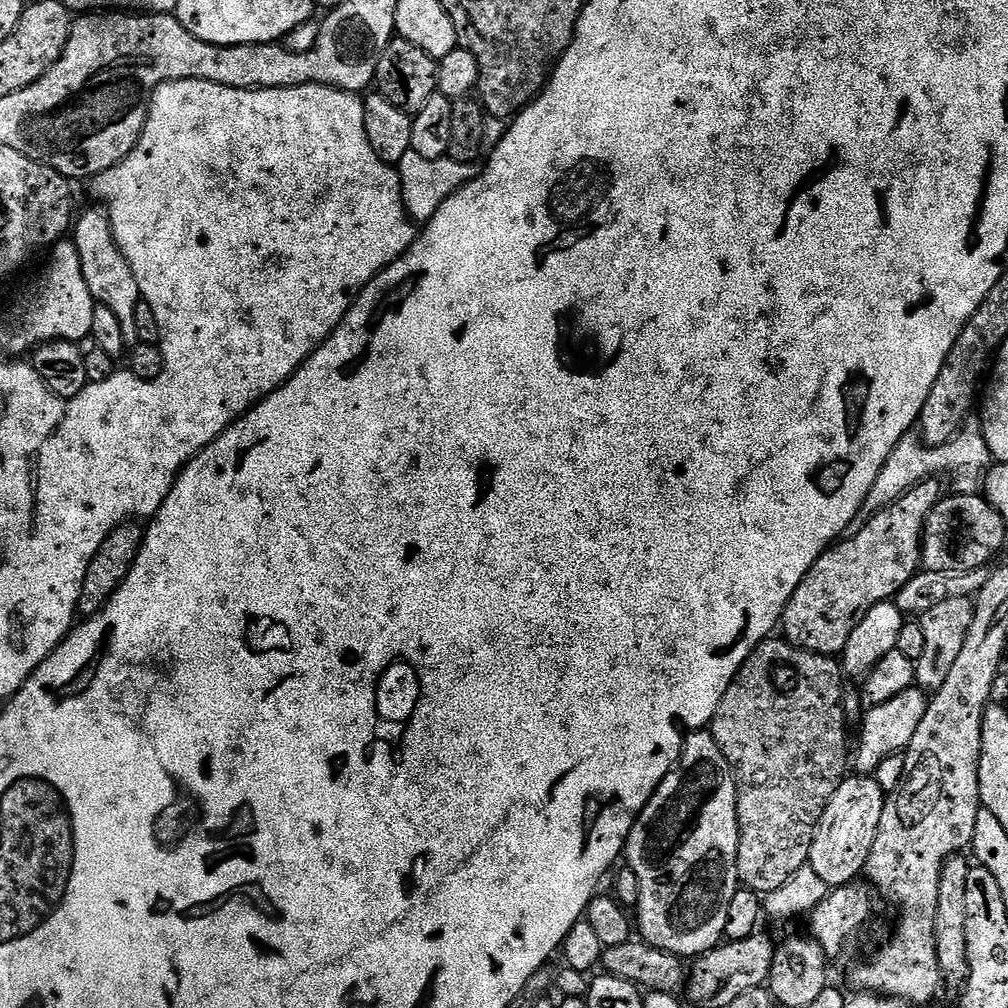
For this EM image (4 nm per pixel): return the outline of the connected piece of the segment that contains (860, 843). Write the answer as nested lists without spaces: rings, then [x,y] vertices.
[[[849,775],[840,783],[838,790],[834,790],[834,794],[822,814],[820,824],[816,827],[816,837],[808,855],[808,863],[818,873],[818,878],[822,878],[822,882],[828,884],[829,889],[842,888],[845,884],[853,883],[859,877],[856,875],[859,872],[861,875],[867,869],[868,859],[874,850],[874,838],[878,838],[878,826],[882,822],[885,799],[886,793],[872,776]]]

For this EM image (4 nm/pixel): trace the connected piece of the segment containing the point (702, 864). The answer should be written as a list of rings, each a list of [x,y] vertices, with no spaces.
[[[692,730],[684,736],[684,747],[680,750],[680,759],[677,760],[672,771],[666,774],[666,778],[658,786],[658,790],[650,798],[650,802],[640,812],[640,816],[634,822],[634,826],[628,835],[628,843],[624,846],[624,856],[627,867],[634,874],[638,874],[638,886],[640,887],[640,900],[635,907],[635,923],[638,932],[642,935],[643,943],[653,944],[655,948],[666,950],[670,954],[681,958],[699,958],[711,948],[717,947],[725,939],[726,914],[730,910],[730,902],[734,902],[734,894],[741,887],[738,874],[738,842],[740,841],[740,827],[738,826],[738,810],[736,809],[736,780],[732,777],[732,768],[726,762],[718,742],[714,742],[711,731]]]

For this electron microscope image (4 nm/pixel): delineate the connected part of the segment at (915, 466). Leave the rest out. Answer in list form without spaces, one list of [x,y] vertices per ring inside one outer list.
[[[969,419],[953,440],[933,448],[928,447],[919,435],[906,435],[902,438],[902,442],[898,442],[898,446],[894,446],[886,466],[882,466],[882,474],[878,474],[878,482],[874,482],[874,490],[870,490],[860,516],[864,518],[873,516],[878,510],[902,498],[902,494],[906,494],[913,486],[929,478],[956,476],[955,491],[957,493],[965,496],[979,496],[985,491],[985,480],[993,464],[979,419]]]

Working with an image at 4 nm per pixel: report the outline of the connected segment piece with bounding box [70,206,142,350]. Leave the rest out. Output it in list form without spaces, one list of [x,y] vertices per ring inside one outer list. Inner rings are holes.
[[[95,207],[88,208],[81,216],[79,213],[75,217],[74,231],[70,239],[80,255],[82,274],[86,278],[86,286],[90,290],[92,299],[97,304],[106,306],[106,310],[111,310],[118,317],[118,323],[122,326],[122,334],[126,337],[126,346],[131,350],[140,343],[138,329],[134,323],[134,314],[142,302],[138,290],[138,278],[134,278],[134,270],[130,270],[130,262],[126,262],[114,238],[114,230],[110,226],[107,211],[103,207]]]

